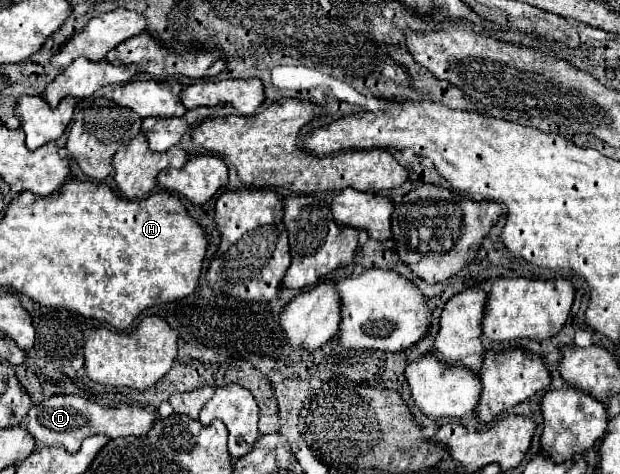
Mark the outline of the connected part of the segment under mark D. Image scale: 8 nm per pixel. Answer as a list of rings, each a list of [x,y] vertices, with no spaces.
[[[54,394],[44,402],[34,404],[26,416],[26,430],[36,440],[36,446],[64,446],[68,452],[76,452],[84,438],[94,434],[104,434],[108,438],[118,436],[144,436],[152,422],[156,420],[154,406],[122,406],[122,408],[104,408],[76,394]]]

